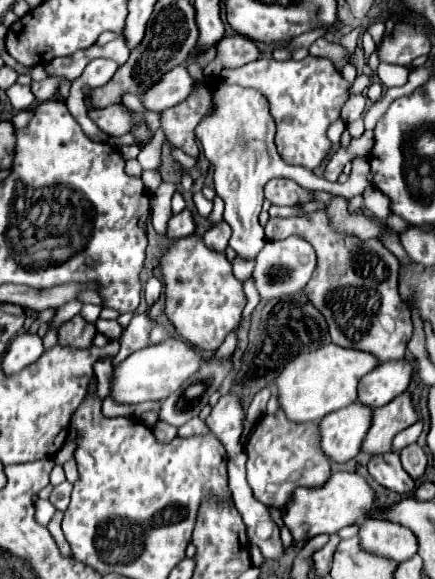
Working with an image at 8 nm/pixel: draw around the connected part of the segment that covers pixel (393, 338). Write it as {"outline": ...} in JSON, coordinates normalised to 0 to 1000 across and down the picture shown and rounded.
{"outline":[[[749,366],[708,370],[708,377],[621,377],[611,411],[644,415],[671,404],[699,408],[726,432],[731,459],[699,497],[708,518],[754,556],[763,591],[786,601],[851,608],[864,622],[920,622],[947,580],[943,535],[915,508],[915,449],[874,415],[818,415],[772,404],[759,394]]]}

